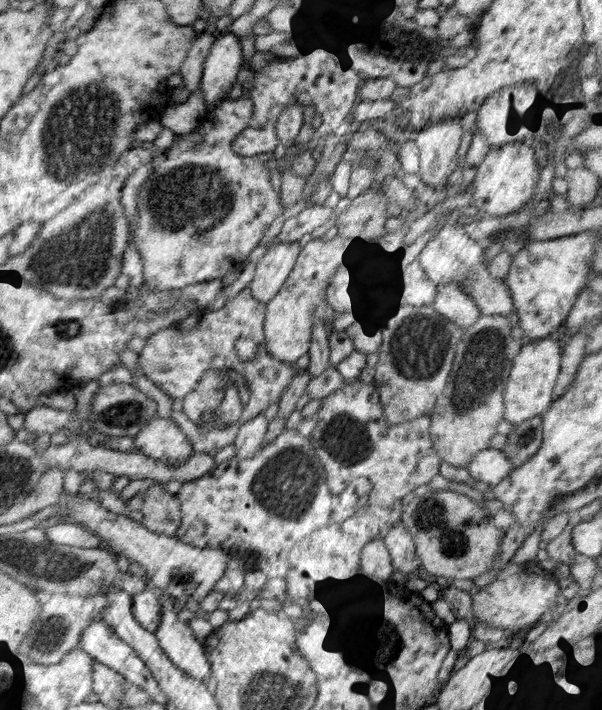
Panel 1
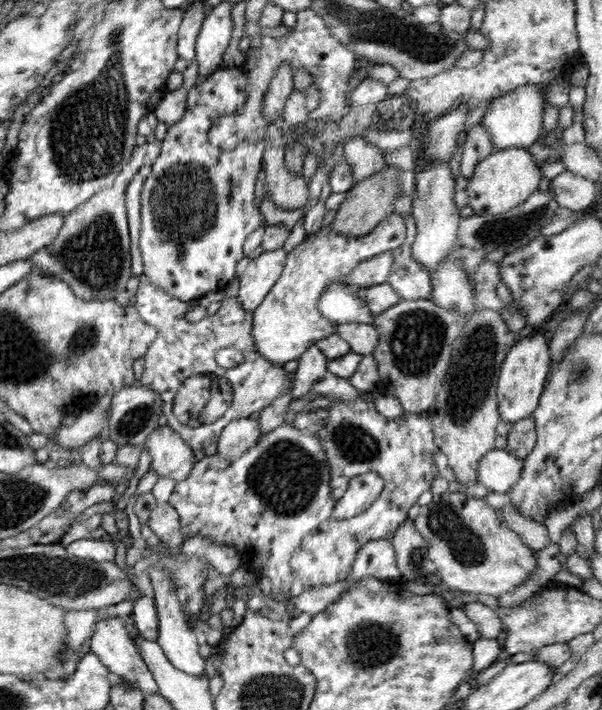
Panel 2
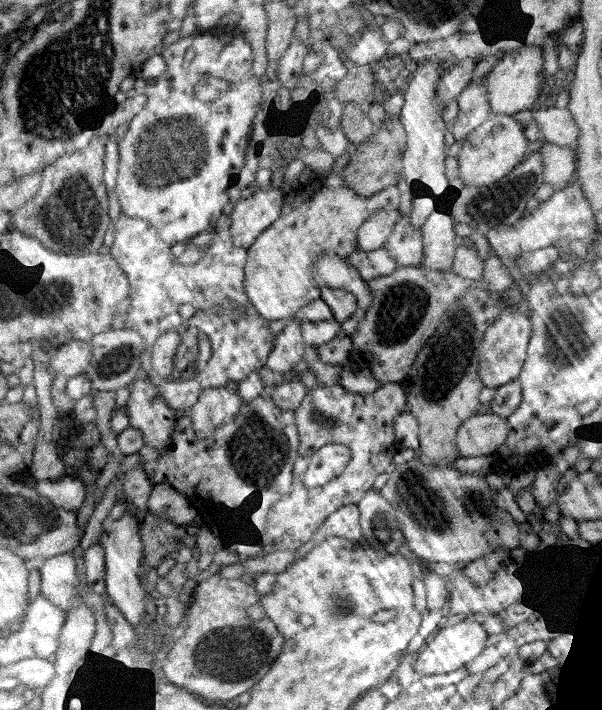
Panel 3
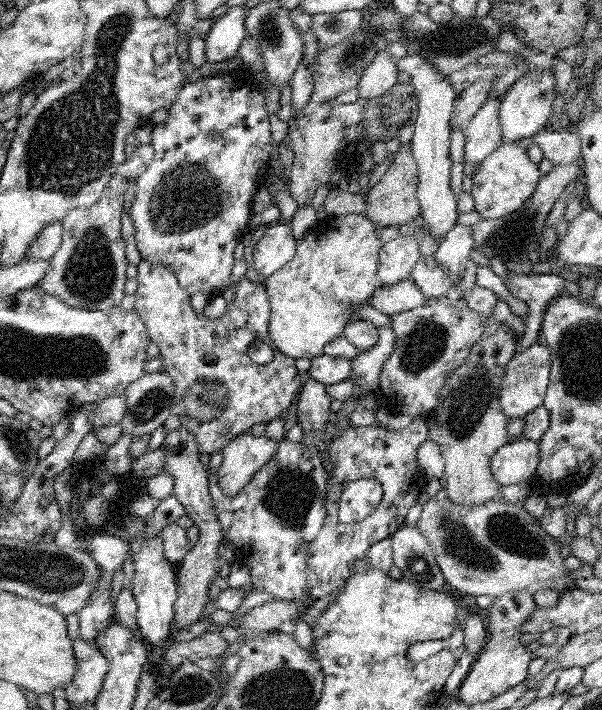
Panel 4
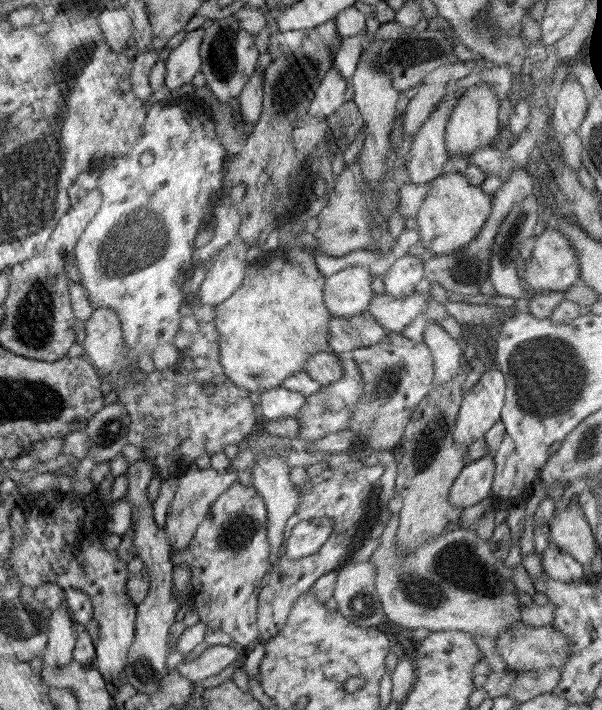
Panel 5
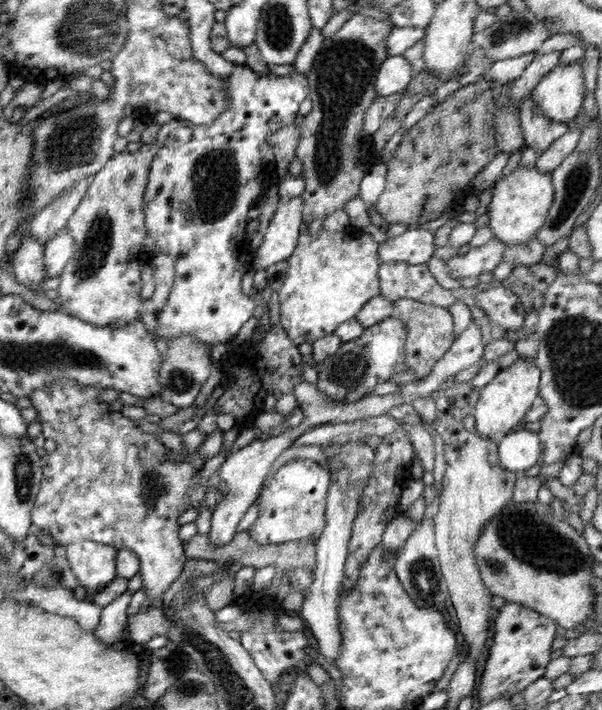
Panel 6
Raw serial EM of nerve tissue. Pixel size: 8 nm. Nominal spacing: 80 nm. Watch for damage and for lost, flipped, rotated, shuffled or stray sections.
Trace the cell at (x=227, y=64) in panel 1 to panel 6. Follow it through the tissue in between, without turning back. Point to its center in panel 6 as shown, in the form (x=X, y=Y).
(x=242, y=21)

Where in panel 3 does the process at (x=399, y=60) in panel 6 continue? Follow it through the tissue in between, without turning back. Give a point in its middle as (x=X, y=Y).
(x=372, y=47)

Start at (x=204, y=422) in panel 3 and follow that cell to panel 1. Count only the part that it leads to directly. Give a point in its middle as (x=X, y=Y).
(x=250, y=439)

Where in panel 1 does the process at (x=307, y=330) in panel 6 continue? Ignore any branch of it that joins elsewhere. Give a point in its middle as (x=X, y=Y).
(x=290, y=316)

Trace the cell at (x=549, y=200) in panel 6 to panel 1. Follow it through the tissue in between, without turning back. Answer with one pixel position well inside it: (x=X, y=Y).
(x=509, y=178)

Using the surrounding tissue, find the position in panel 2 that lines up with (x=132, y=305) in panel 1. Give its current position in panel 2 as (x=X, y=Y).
(x=135, y=311)

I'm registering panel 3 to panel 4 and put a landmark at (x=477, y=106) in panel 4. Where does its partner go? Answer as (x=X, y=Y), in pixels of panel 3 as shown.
(x=470, y=76)

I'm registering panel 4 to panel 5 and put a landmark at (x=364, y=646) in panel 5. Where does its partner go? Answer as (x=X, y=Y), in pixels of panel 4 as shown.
(x=431, y=612)

